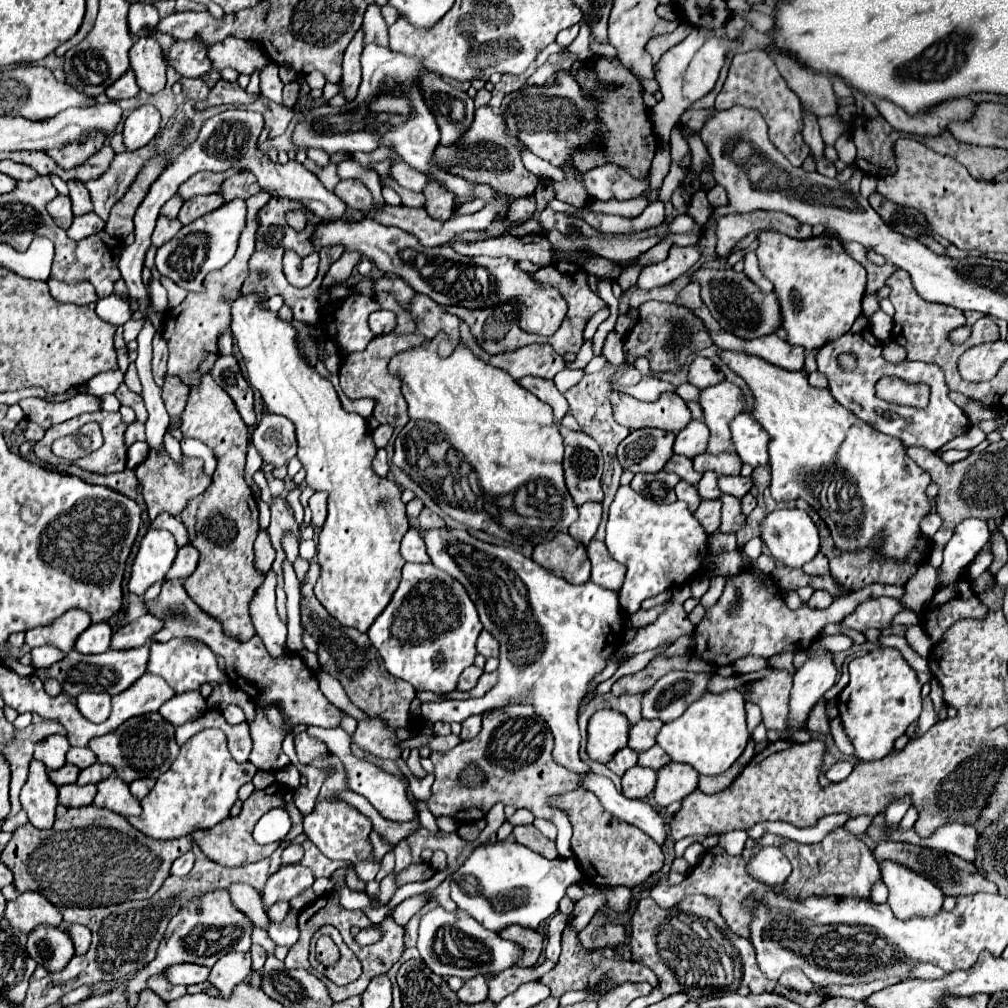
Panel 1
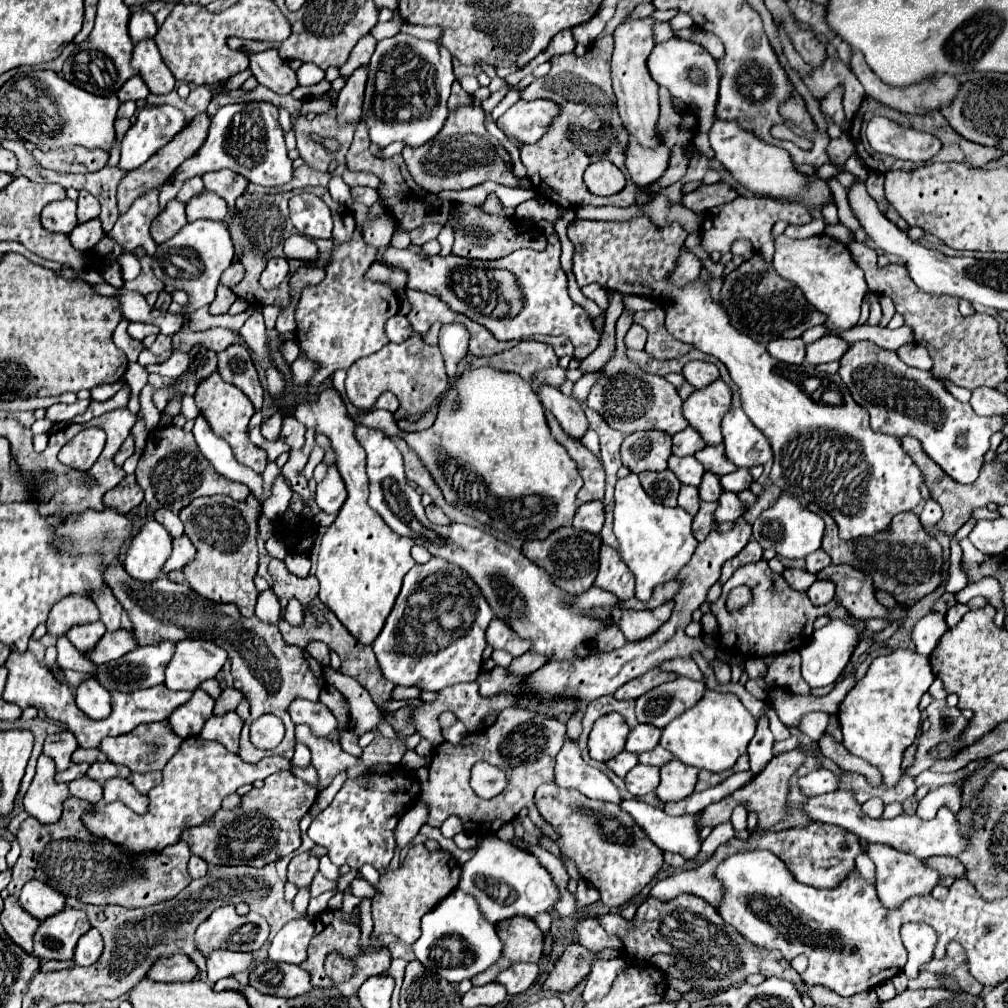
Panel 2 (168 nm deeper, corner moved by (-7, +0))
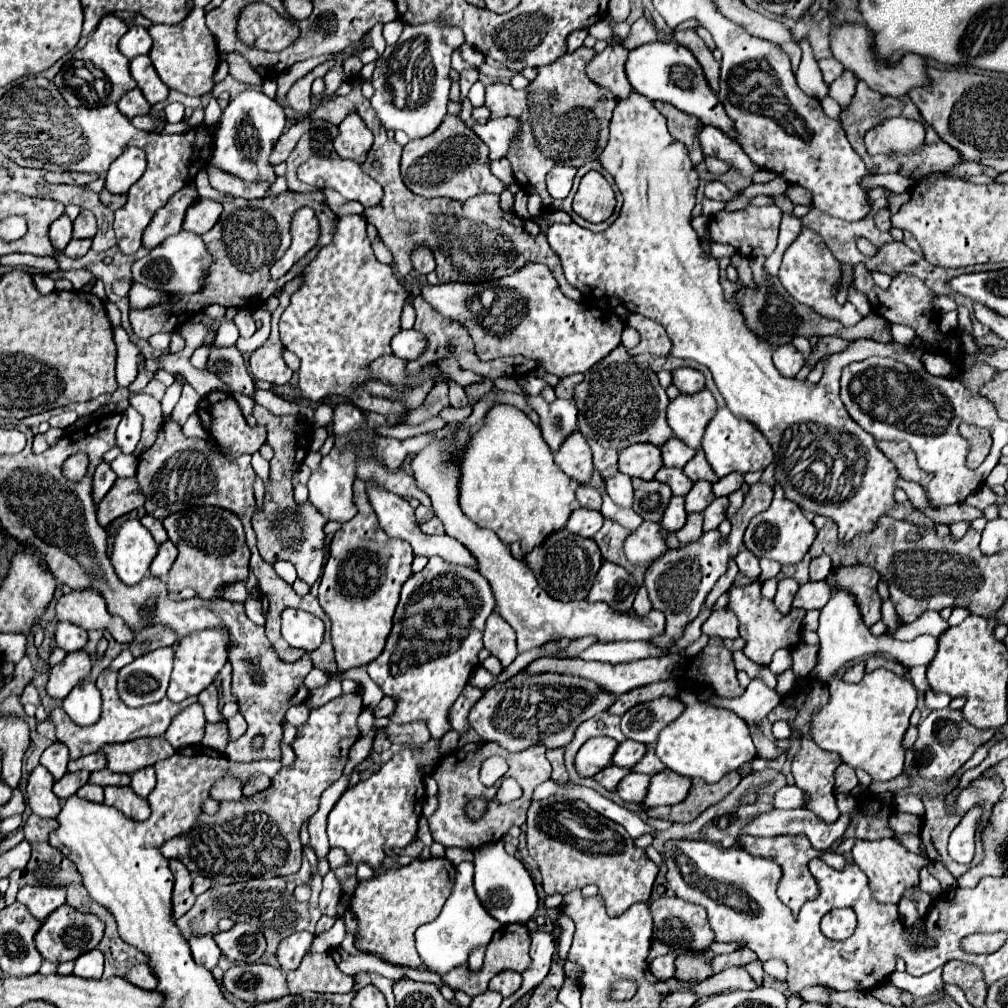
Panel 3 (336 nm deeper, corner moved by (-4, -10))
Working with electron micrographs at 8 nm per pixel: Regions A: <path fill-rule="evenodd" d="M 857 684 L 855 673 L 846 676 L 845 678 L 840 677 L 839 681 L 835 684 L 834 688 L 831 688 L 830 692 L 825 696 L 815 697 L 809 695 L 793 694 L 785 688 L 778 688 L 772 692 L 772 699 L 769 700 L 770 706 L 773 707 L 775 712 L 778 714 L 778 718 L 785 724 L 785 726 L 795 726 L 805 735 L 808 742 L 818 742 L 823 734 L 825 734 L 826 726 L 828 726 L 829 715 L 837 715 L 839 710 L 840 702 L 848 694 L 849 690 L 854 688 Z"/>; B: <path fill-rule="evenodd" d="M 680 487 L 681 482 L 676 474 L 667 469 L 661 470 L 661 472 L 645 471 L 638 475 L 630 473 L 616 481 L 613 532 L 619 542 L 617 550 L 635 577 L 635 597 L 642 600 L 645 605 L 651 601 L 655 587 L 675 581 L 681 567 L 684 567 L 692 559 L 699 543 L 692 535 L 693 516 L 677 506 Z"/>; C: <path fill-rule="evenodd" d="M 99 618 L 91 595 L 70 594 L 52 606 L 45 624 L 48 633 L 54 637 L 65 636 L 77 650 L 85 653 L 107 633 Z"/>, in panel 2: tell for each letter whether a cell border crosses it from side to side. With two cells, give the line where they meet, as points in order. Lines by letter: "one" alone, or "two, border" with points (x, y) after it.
A: two, border (829, 714), (823, 711), (810, 711), (797, 723), (797, 726)
B: two, border (637, 475), (641, 488), (653, 501), (670, 507), (676, 505)
C: two, border (98, 620), (74, 625), (65, 635)

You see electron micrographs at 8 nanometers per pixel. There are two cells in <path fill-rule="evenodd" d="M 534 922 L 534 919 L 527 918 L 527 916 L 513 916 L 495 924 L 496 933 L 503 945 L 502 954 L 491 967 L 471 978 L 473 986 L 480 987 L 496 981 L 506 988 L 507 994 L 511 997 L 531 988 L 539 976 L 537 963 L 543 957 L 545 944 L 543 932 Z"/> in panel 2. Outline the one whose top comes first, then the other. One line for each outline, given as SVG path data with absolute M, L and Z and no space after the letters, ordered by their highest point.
M513 916L495 924L503 948L502 954L491 967L471 978L473 986L495 982L502 970L516 963L538 963L543 957L544 936L542 930L527 916Z
M516 963L502 970L495 981L506 988L507 994L511 997L524 993L531 988L539 976L537 963Z

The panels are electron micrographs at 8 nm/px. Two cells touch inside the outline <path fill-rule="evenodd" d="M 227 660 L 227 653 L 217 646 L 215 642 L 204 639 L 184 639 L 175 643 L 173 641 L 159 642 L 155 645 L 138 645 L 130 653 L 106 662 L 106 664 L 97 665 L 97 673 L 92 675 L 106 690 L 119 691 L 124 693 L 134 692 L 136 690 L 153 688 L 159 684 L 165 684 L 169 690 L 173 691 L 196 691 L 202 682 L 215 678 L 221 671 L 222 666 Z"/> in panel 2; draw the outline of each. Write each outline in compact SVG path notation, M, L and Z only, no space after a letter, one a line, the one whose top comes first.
M184 639L176 643L175 653L165 670L165 686L173 691L196 691L202 682L215 678L227 660L227 653L215 642L204 639Z
M173 641L159 642L155 645L138 645L130 653L97 665L97 673L92 675L106 690L124 693L136 690L153 688L165 682L165 670L175 653L176 643Z

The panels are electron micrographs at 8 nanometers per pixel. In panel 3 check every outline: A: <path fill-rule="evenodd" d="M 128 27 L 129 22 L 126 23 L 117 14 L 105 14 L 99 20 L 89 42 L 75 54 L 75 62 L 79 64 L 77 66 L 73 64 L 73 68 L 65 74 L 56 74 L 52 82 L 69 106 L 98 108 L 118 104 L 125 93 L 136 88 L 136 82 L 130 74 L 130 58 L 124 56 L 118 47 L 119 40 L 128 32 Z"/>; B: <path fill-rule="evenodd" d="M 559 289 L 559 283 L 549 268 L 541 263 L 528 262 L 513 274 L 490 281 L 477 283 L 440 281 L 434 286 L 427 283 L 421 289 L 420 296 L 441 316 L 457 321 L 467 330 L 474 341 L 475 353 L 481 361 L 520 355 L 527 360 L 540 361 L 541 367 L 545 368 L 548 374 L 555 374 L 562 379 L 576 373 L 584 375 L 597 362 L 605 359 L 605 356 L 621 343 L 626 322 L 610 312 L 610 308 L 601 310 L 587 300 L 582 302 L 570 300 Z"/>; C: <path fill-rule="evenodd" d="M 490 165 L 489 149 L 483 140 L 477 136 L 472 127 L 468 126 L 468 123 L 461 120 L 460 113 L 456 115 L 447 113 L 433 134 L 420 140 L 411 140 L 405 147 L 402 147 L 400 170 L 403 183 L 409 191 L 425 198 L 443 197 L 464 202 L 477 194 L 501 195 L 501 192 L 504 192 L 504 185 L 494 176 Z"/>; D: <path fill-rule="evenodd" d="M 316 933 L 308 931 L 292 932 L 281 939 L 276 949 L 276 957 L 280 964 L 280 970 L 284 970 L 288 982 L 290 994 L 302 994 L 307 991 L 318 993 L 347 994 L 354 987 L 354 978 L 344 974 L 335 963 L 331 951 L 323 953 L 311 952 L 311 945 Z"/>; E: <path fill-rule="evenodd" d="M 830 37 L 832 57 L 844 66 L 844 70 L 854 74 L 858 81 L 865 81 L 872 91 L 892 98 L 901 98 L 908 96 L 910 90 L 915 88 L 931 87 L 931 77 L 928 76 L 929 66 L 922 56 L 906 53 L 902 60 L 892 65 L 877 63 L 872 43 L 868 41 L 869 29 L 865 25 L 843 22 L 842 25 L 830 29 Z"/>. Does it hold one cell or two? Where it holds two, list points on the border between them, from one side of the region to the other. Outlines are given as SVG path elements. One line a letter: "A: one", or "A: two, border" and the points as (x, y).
A: one
B: one
C: one
D: two, border (309, 950), (302, 957), (298, 966), (286, 973)
E: one

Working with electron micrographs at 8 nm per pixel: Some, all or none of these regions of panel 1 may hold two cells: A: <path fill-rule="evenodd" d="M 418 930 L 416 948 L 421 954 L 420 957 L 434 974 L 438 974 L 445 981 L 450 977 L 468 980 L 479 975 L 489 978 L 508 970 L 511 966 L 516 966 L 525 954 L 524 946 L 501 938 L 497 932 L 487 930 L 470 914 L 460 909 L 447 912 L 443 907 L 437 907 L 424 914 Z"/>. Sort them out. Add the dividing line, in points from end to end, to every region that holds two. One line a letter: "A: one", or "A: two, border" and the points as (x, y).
A: one

